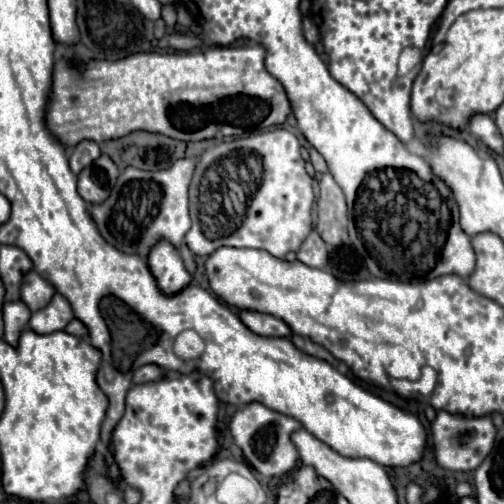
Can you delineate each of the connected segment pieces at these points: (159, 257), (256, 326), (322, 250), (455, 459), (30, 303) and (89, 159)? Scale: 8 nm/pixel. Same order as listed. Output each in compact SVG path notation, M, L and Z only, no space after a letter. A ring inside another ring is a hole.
M158 240L146 258L152 276L158 282L158 288L166 296L174 296L192 284L192 274L186 270L178 250L168 240Z
M240 310L240 320L256 334L260 336L284 336L288 338L292 334L292 330L288 328L288 324L284 324L284 320L264 314L264 312L252 312L252 310Z
M312 230L304 240L302 248L298 250L298 260L302 264L308 264L310 268L324 268L328 264L328 248L316 230Z
M444 410L438 412L436 420L432 422L432 438L436 446L436 460L440 466L454 470L454 472L470 472L476 470L488 452L494 446L496 428L490 416L484 418L464 418L460 414L448 414Z
M34 270L24 274L24 280L22 280L22 302L32 312L48 306L54 294L56 294L54 286L48 284L40 274L36 274Z
M82 140L74 146L70 154L70 168L74 174L80 174L88 164L92 164L100 156L100 148L92 140Z

